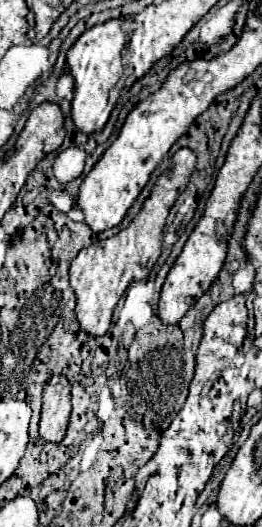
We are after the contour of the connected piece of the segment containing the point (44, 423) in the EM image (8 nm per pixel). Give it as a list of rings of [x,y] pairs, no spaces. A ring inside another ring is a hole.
[[[59,374],[51,376],[43,390],[43,410],[39,422],[39,434],[47,442],[61,442],[71,416],[71,384]]]

